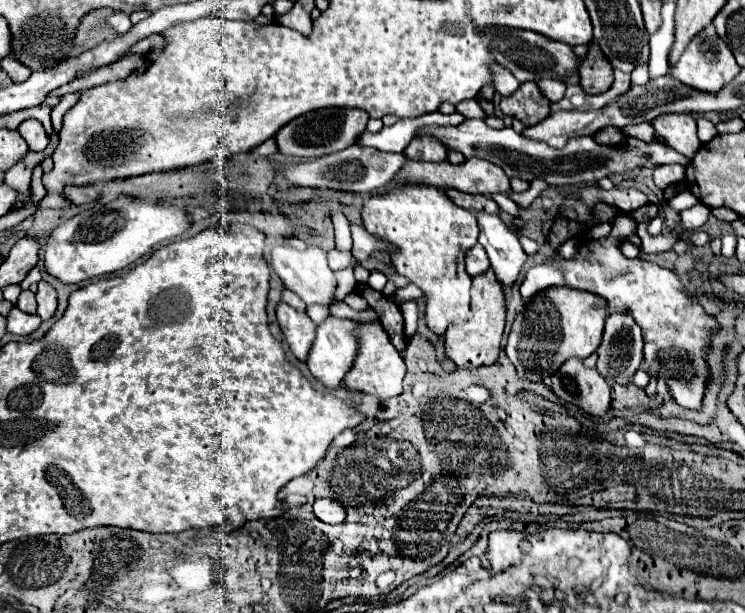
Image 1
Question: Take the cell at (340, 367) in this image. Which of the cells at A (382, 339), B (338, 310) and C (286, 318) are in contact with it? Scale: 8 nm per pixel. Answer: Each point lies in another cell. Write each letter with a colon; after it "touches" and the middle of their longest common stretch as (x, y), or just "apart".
A: touches (355, 354)
B: touches (342, 318)
C: touches (312, 343)

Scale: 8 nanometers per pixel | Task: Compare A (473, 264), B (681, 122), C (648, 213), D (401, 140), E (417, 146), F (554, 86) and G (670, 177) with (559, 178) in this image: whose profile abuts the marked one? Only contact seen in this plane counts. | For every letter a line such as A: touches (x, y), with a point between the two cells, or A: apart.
A: apart
B: touches (677, 151)
C: apart
D: touches (441, 126)
E: touches (438, 138)
F: apart
G: touches (671, 163)

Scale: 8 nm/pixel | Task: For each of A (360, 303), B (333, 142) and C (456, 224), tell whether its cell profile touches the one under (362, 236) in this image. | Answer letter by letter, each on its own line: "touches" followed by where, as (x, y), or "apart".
A: apart
B: apart
C: touches (377, 236)

